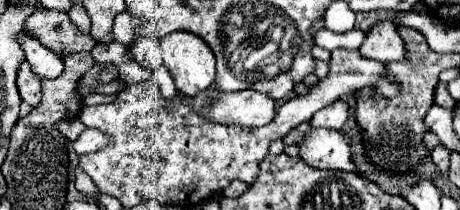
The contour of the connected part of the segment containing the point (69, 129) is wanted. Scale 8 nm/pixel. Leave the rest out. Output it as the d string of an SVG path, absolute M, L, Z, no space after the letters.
M74 117L72 121L60 121L60 125L56 125L56 127L60 129L60 133L64 133L64 137L68 141L74 141L84 129L84 125L78 121L78 117Z

